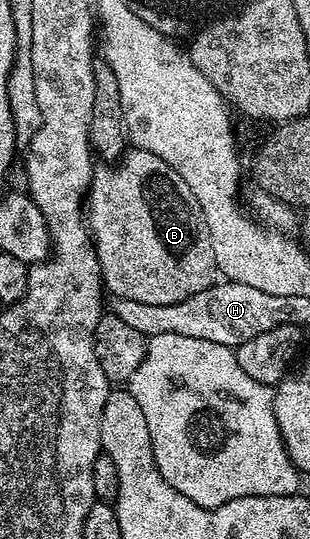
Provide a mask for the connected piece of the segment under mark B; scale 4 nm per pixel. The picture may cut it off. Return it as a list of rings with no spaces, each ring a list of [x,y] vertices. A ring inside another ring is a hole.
[[[132,148],[115,164],[100,164],[93,169],[86,221],[100,261],[103,285],[116,298],[138,300],[142,304],[178,304],[217,281],[214,244],[201,204],[190,184],[166,160],[150,152]]]

